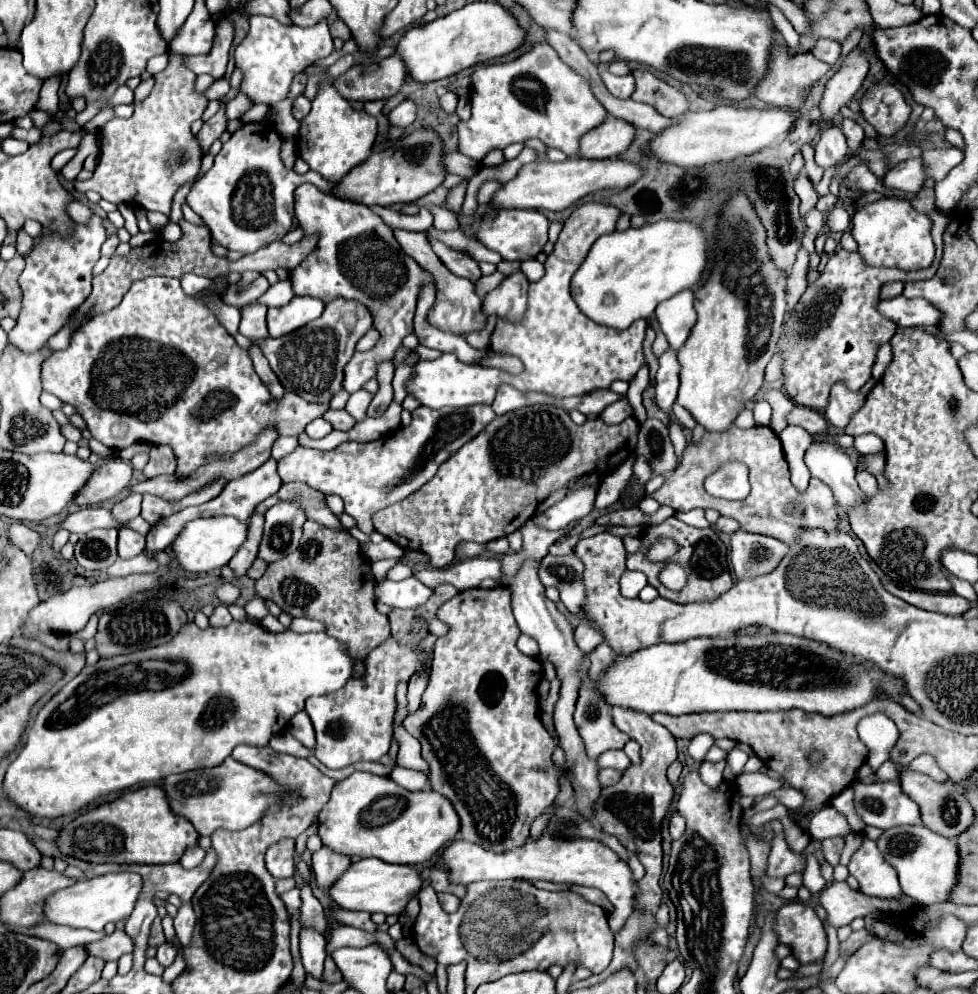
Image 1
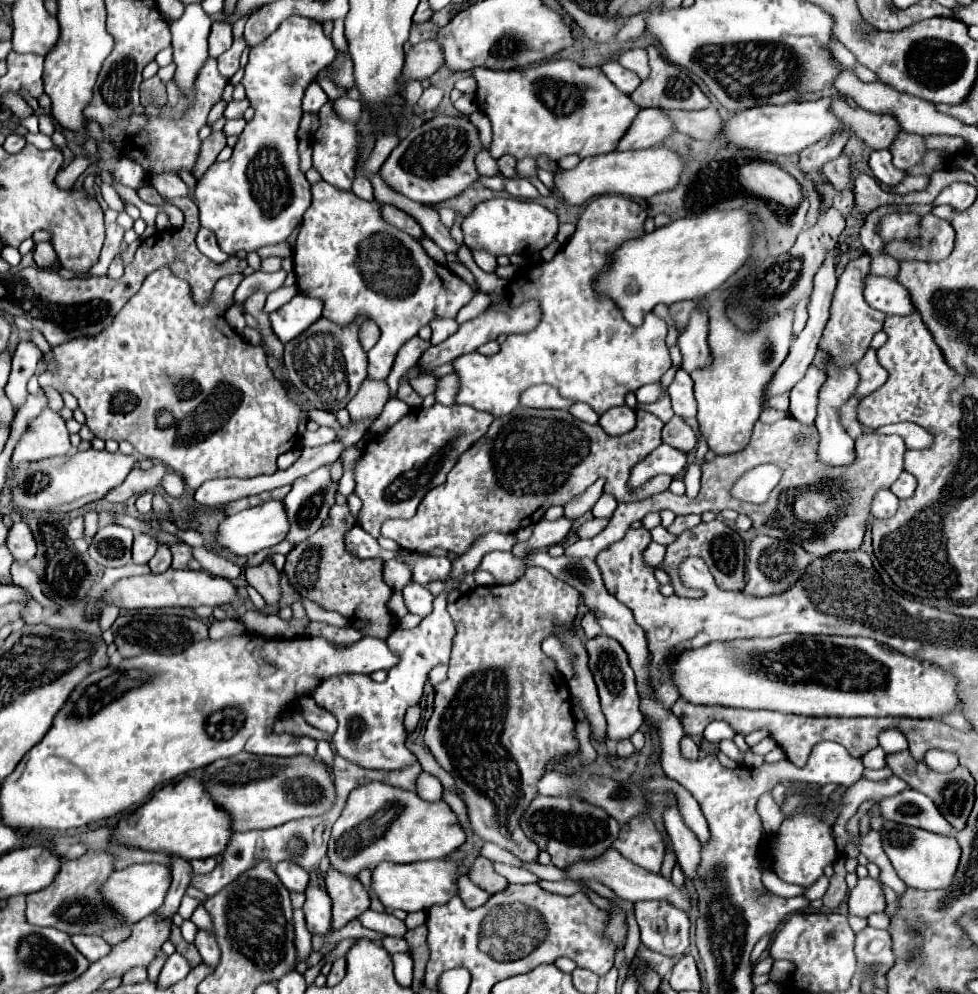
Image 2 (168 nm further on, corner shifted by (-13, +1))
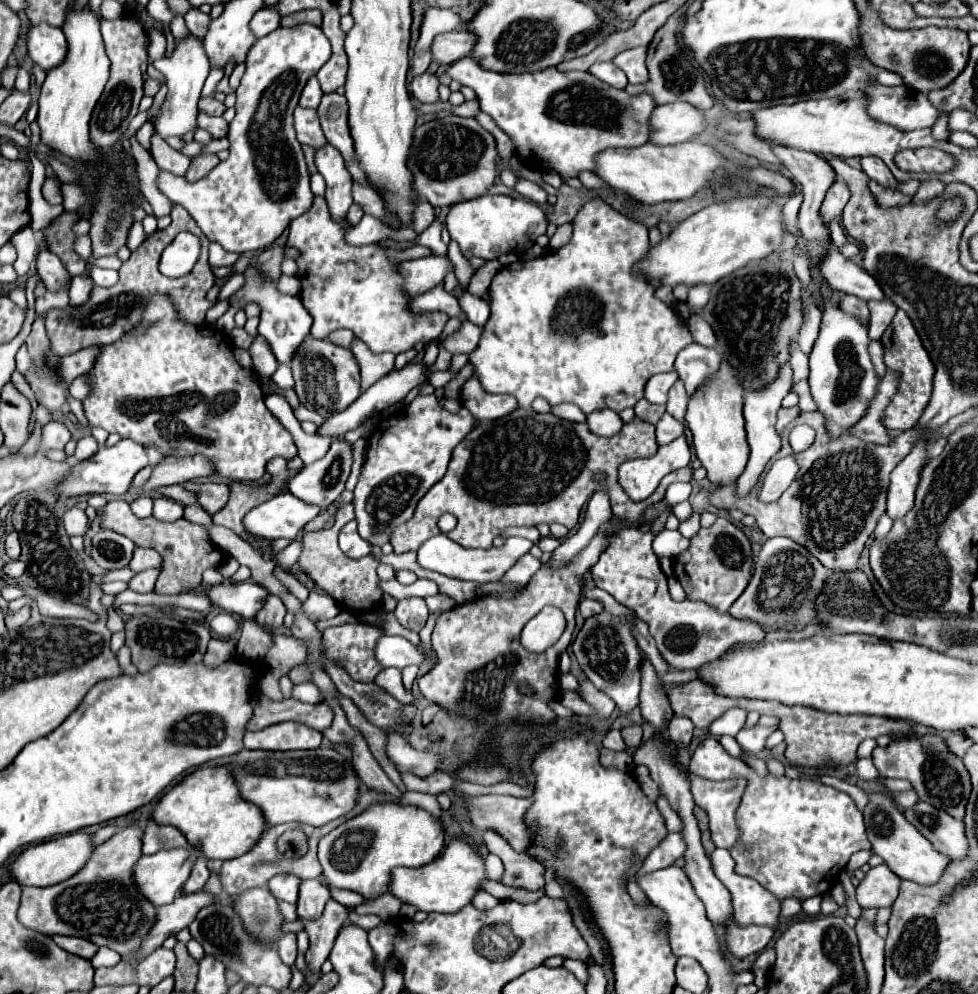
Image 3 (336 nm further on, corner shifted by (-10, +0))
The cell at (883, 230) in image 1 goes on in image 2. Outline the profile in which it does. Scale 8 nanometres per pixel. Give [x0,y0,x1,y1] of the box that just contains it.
[879,213,917,243]

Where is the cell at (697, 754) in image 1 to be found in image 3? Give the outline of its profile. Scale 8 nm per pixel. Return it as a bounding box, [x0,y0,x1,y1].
[708,708,746,736]

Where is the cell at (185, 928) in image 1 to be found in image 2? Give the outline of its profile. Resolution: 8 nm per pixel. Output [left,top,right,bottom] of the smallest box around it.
[195,931,221,967]

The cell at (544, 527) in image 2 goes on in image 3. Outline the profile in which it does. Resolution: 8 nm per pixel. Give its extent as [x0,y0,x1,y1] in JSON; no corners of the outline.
[418,534,532,584]

